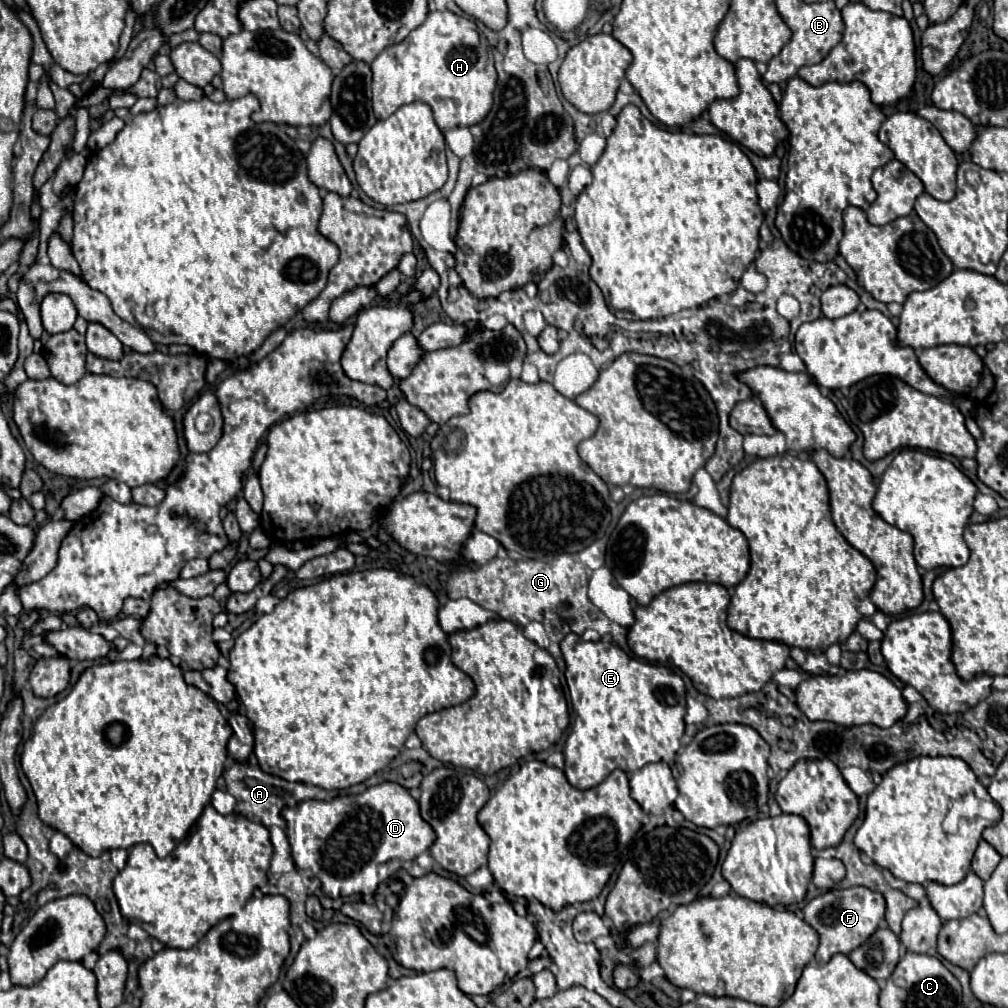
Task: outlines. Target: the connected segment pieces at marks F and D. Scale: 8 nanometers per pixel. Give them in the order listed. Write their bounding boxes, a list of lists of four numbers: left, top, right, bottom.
[[803,886,885,964],[283,782,435,898]]

